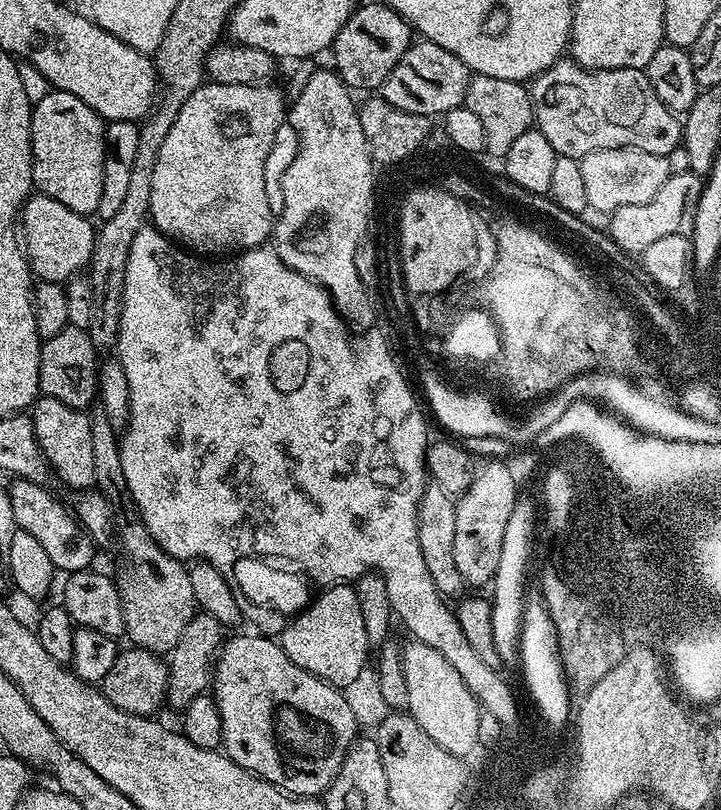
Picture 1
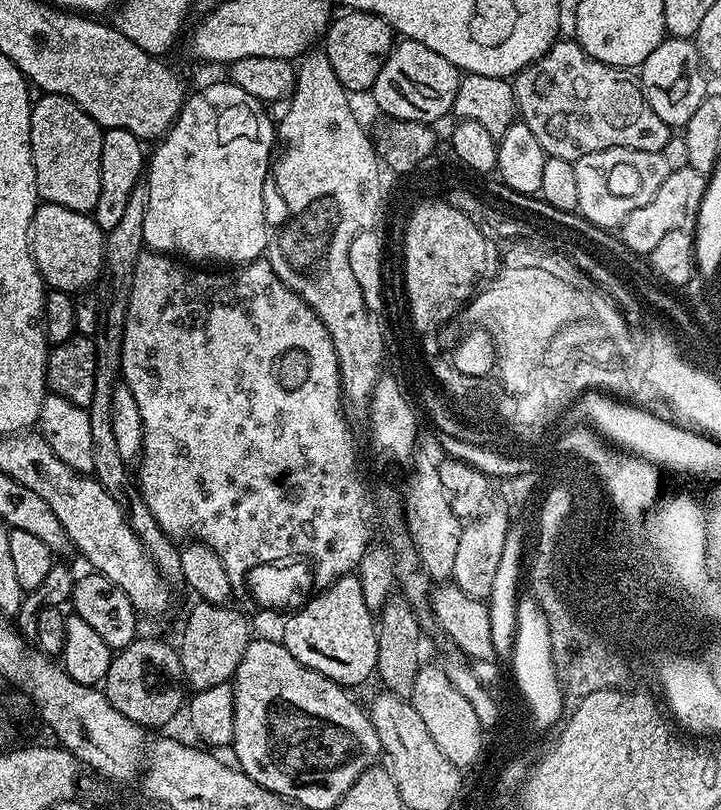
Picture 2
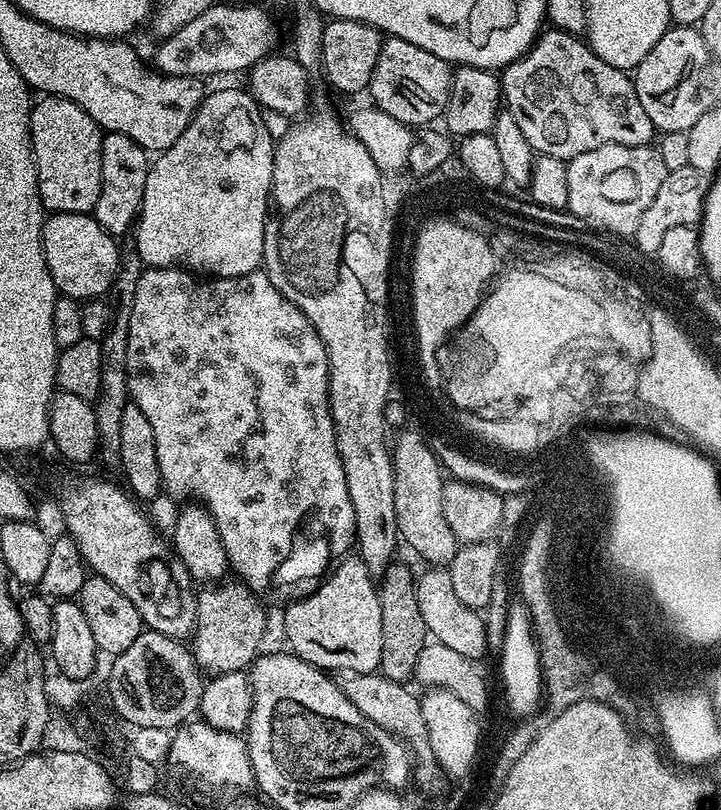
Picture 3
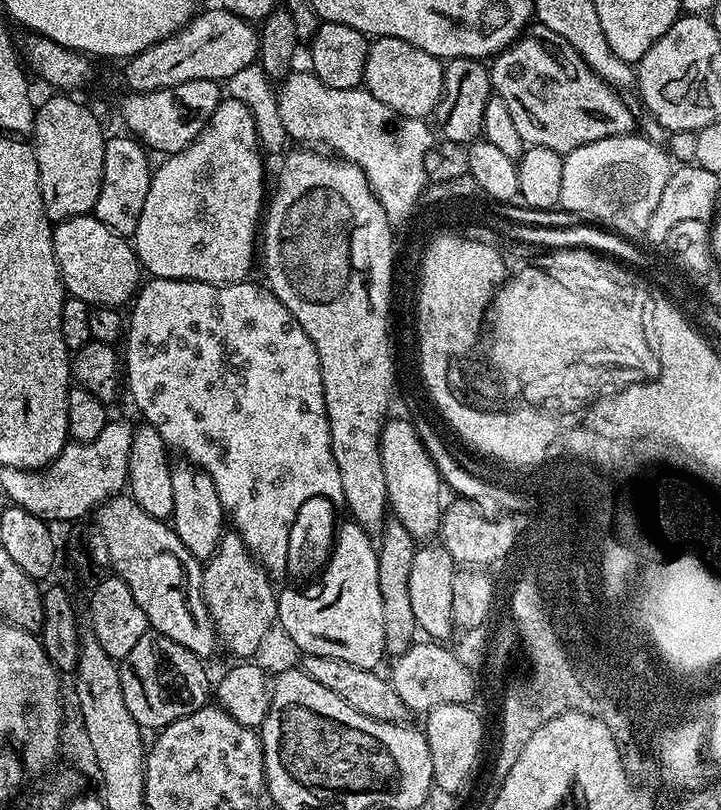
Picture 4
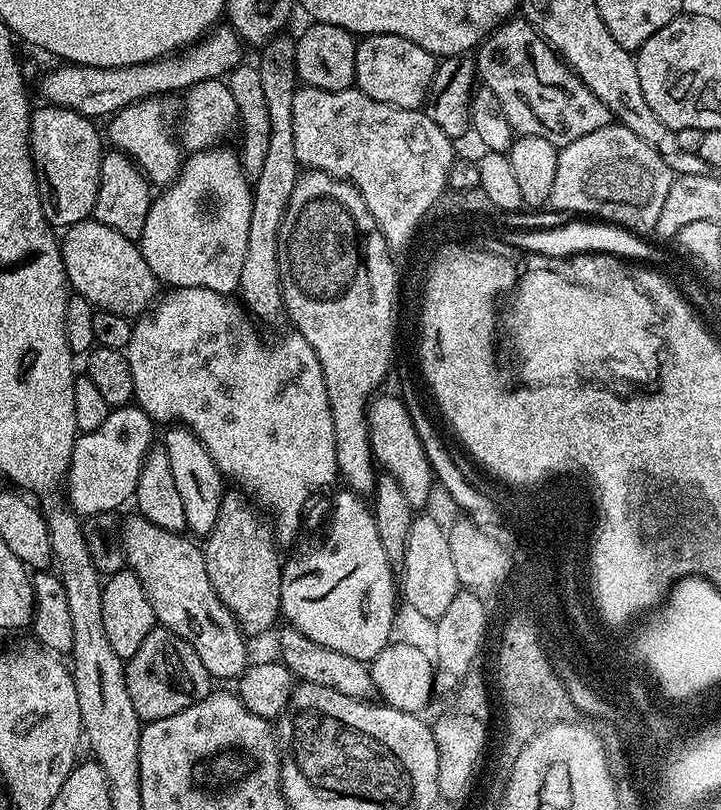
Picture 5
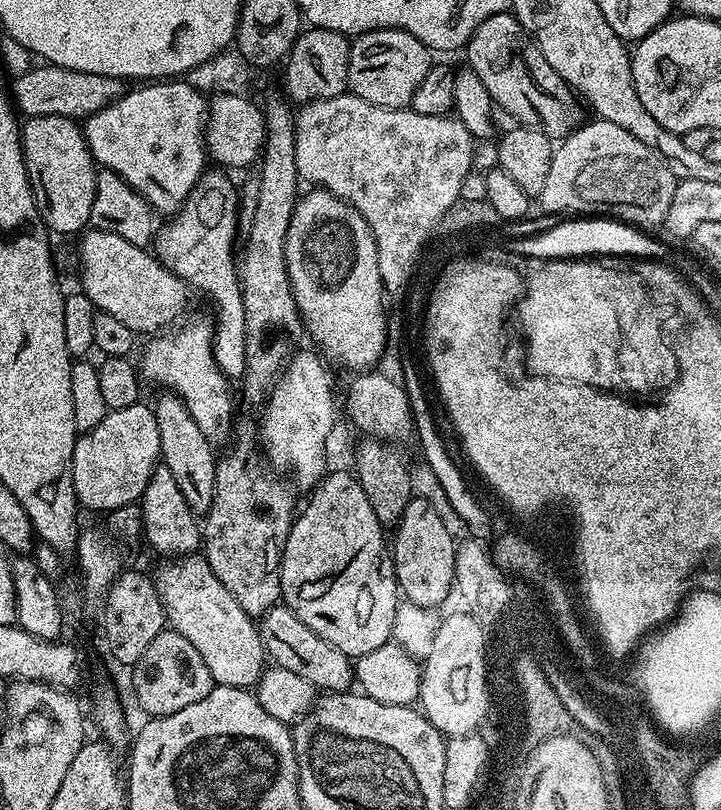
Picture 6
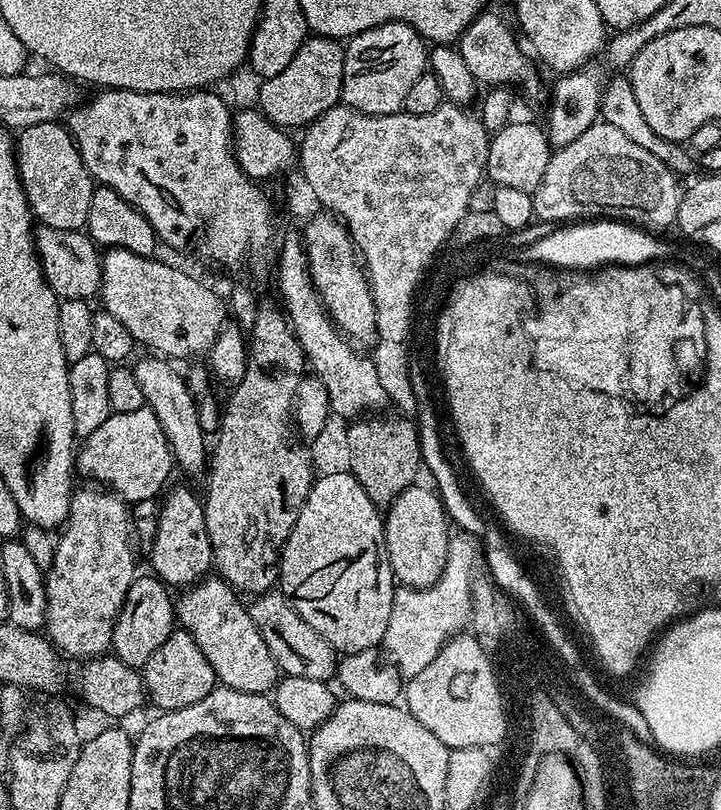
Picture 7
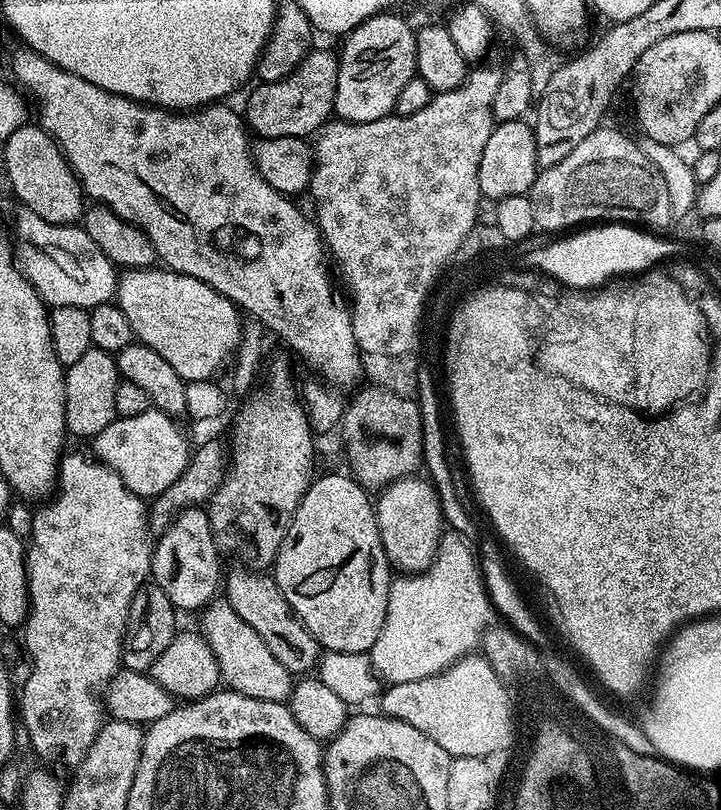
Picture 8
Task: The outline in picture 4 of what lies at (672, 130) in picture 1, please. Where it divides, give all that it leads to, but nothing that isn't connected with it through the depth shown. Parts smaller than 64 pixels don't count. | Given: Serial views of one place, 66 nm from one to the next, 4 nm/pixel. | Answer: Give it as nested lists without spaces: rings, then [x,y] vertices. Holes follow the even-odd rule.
[[[539,22],[529,23],[510,47],[496,53],[490,64],[490,75],[493,93],[506,102],[515,129],[525,145],[546,146],[555,152],[567,154],[578,146],[598,142],[607,136],[627,136],[635,129],[632,127],[636,124],[636,116],[628,109],[627,102],[620,97],[623,95],[607,84],[594,69],[589,68],[578,50],[574,50],[574,46],[566,42],[566,38],[554,34],[554,30],[542,26]]]

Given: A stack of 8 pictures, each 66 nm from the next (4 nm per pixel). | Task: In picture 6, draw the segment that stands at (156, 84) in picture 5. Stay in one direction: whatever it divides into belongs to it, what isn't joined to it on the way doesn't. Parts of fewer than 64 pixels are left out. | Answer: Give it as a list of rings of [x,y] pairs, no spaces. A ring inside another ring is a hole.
[[[47,62],[33,67],[31,71],[11,81],[11,99],[25,117],[70,116],[80,122],[98,114],[107,104],[113,104],[126,91],[125,81],[100,74],[86,74],[82,70],[70,70]],[[39,66],[41,68],[39,68]],[[24,111],[24,112],[23,112]]]

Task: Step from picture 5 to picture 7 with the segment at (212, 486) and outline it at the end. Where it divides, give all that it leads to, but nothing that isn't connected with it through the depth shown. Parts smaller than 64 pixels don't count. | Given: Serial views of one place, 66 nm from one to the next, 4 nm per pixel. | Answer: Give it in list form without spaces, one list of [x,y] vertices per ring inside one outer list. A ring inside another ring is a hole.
[[[144,354],[137,364],[131,365],[134,378],[138,378],[138,386],[142,386],[142,398],[145,405],[158,418],[158,426],[162,426],[162,434],[166,434],[166,442],[172,451],[175,467],[180,468],[188,476],[205,475],[210,459],[210,448],[204,439],[206,433],[200,421],[200,406],[192,388],[175,363],[155,354]]]

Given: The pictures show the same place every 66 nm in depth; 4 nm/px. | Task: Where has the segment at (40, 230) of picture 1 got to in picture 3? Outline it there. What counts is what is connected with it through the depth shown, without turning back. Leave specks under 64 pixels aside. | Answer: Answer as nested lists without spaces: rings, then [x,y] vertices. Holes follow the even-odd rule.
[[[53,212],[44,221],[44,253],[46,266],[54,278],[54,286],[60,296],[68,296],[71,300],[98,300],[111,293],[112,285],[116,283],[116,275],[120,273],[120,257],[122,248],[119,248],[117,237],[112,236],[96,221],[95,215],[87,212]]]

